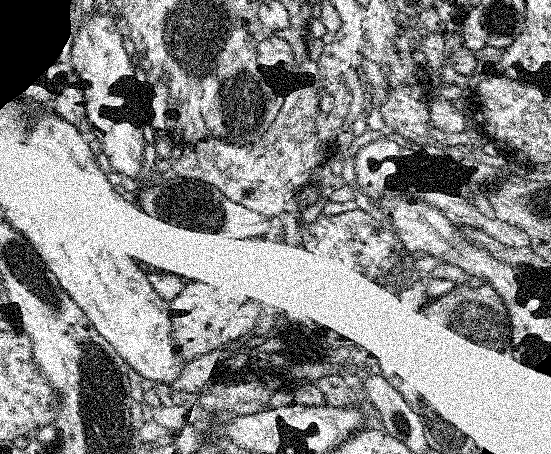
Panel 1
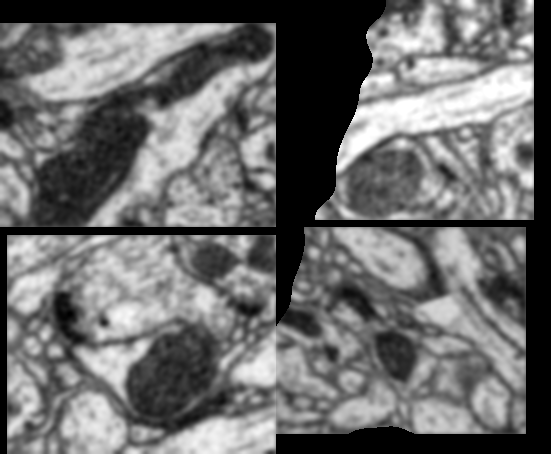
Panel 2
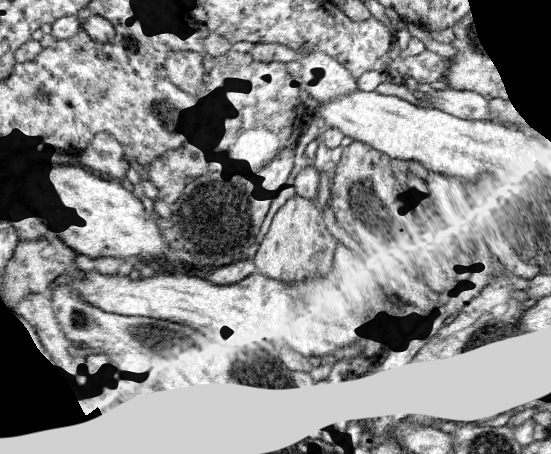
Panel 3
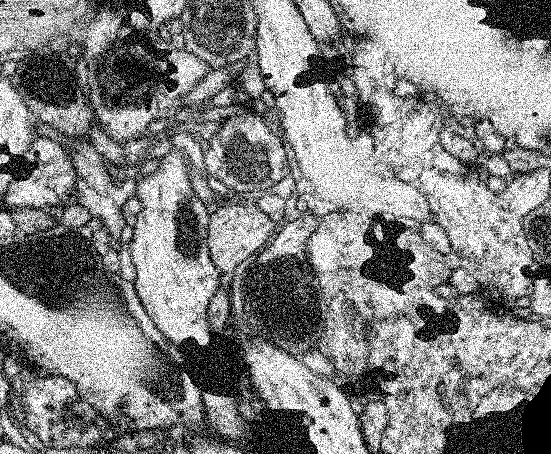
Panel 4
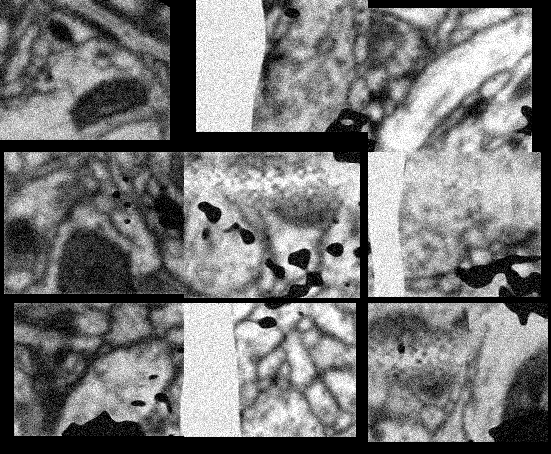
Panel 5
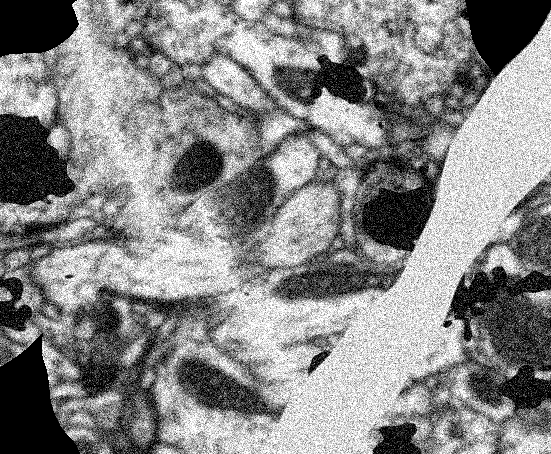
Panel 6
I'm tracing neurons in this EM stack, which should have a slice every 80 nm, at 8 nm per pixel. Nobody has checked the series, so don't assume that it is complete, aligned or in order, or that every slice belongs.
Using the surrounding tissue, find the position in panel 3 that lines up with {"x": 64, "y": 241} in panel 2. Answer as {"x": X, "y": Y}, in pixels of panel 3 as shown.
{"x": 319, "y": 47}

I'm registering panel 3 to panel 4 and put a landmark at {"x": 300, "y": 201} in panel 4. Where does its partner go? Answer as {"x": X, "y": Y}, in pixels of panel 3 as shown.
{"x": 315, "y": 145}

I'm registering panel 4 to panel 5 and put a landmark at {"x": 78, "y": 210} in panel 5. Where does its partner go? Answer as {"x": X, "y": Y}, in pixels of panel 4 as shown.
{"x": 115, "y": 125}

